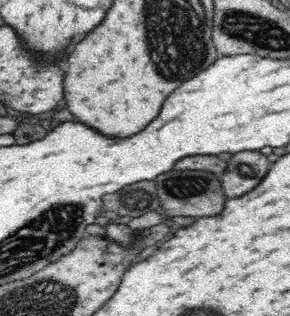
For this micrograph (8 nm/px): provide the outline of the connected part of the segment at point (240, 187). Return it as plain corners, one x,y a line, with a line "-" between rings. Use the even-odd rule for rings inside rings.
260,150
241,151
230,157
224,175
218,179
222,181
222,189
228,197
240,197
264,179
270,166
268,157
262,155

